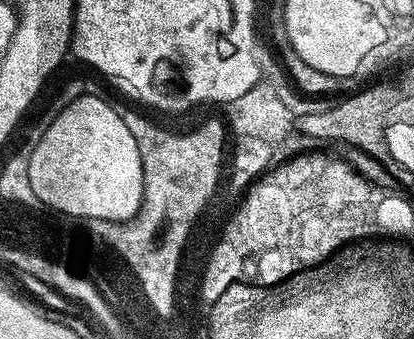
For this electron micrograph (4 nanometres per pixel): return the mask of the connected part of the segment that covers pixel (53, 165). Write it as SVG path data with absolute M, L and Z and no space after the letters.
M84 95L66 106L61 114L44 132L36 144L29 162L29 179L40 205L51 209L52 213L64 212L80 221L131 220L139 213L143 201L143 167L141 154L129 126L121 122L119 108L111 105L102 95Z

